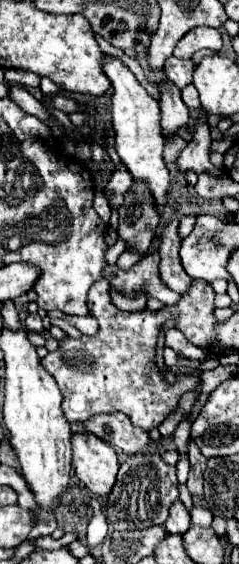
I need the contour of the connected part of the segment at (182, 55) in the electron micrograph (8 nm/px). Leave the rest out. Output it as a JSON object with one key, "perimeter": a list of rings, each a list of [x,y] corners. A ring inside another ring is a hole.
{"perimeter":[[[198,27],[198,29],[192,29],[190,33],[186,33],[176,49],[174,49],[174,57],[178,59],[190,59],[196,51],[200,49],[212,49],[212,51],[220,51],[222,47],[222,37],[220,37],[220,31],[218,29],[212,29],[212,27]]]}

